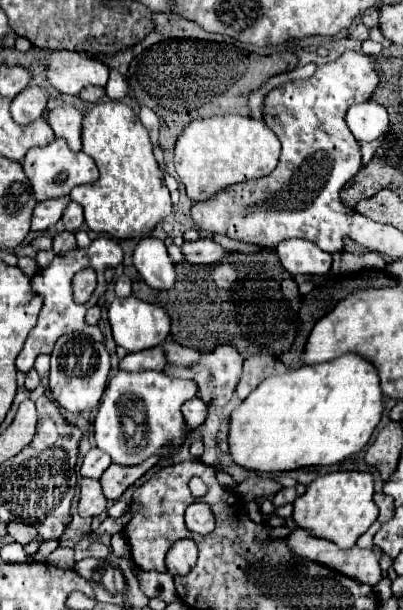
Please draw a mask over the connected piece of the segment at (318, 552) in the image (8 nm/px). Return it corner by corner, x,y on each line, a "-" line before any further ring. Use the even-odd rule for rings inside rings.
295,528
293,534
287,538
287,542
289,542
291,550
297,556
307,558
307,560
313,560
313,562
319,562
319,564
325,564
325,566
329,566
329,568
333,568
333,570
337,570
337,572
341,572
345,576
351,576
351,578
355,578
355,580
359,580
363,584
375,586
383,578
381,566
379,566
379,558
381,558
383,552
379,548
359,548
355,544
353,548
343,550
337,544
333,544
333,542
329,542
325,538
317,538
309,530
303,530
303,528

